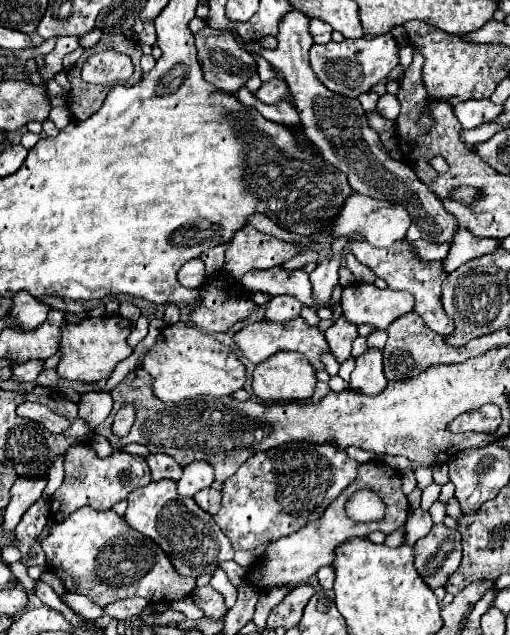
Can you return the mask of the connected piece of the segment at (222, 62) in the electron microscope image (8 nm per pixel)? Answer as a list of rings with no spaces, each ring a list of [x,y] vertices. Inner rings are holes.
[[[205,27],[203,31],[199,31],[195,35],[195,47],[197,47],[197,61],[203,69],[203,77],[213,83],[217,89],[225,91],[225,93],[235,93],[241,85],[247,83],[247,79],[251,75],[255,75],[255,59],[251,53],[245,51],[243,45],[239,45],[231,33],[225,31],[217,31],[211,27]]]

